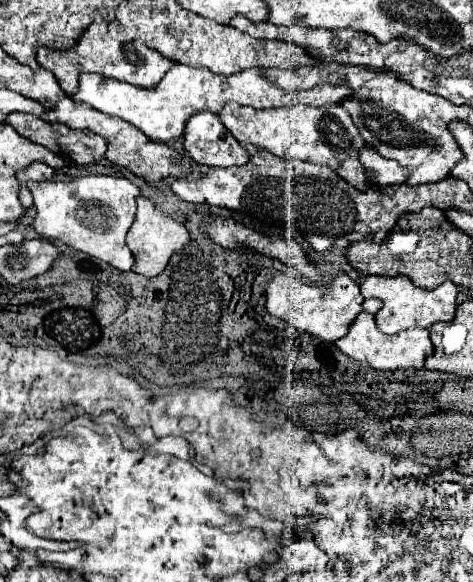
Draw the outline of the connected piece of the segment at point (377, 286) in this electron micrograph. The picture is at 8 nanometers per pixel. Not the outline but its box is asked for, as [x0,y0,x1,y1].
[361,276,457,334]

